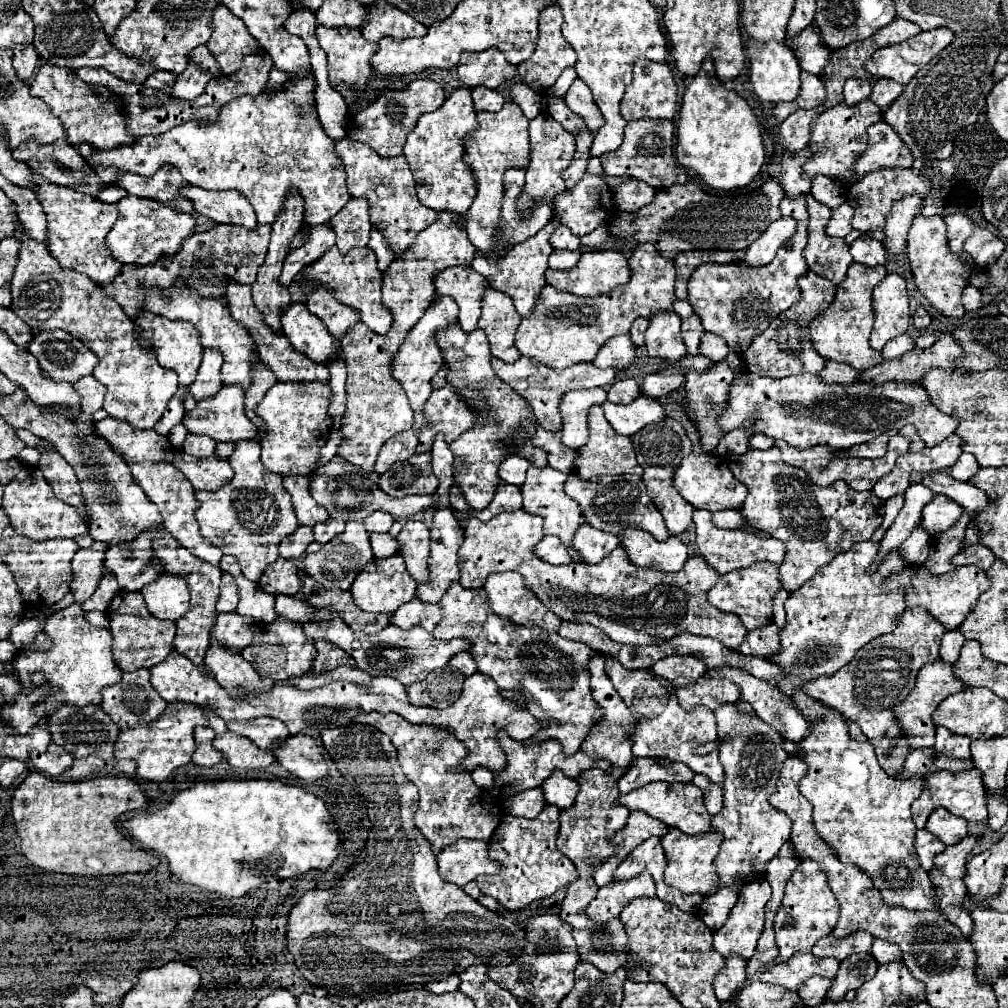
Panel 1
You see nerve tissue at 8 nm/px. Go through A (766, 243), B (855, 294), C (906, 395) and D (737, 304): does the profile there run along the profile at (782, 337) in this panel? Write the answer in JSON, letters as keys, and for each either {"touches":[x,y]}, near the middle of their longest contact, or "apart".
{"A":"apart","B":{"touches":[812,320]},"C":{"touches":[781,376]},"D":{"touches":[780,313]}}

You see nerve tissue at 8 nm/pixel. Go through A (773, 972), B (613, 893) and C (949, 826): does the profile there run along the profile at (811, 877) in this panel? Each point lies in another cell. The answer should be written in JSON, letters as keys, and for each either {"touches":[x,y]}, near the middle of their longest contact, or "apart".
{"A":{"touches":[796,952]},"B":"apart","C":"apart"}

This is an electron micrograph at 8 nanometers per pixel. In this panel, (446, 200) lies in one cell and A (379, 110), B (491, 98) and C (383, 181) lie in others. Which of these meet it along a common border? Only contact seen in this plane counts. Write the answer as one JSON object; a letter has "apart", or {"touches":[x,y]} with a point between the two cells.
{"A":{"touches":[418,119]},"B":{"touches":[472,101]},"C":{"touches":[414,186]}}

